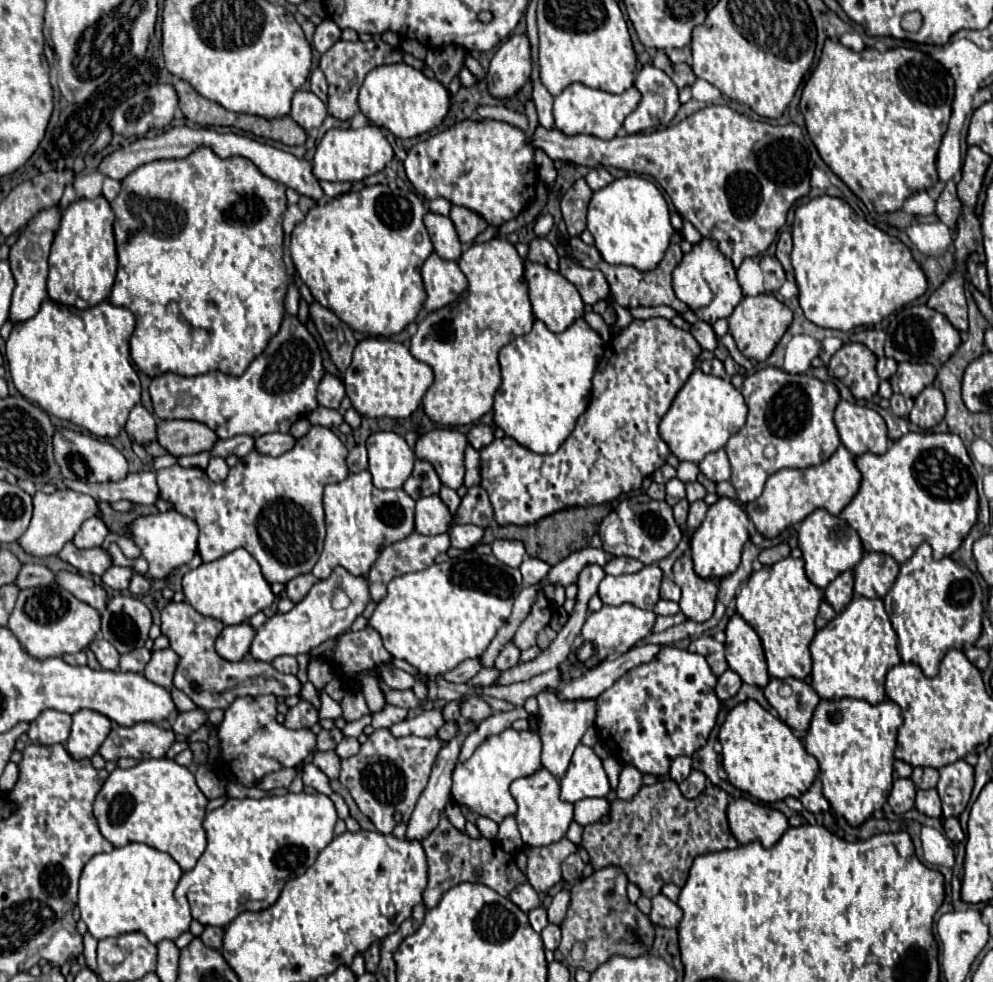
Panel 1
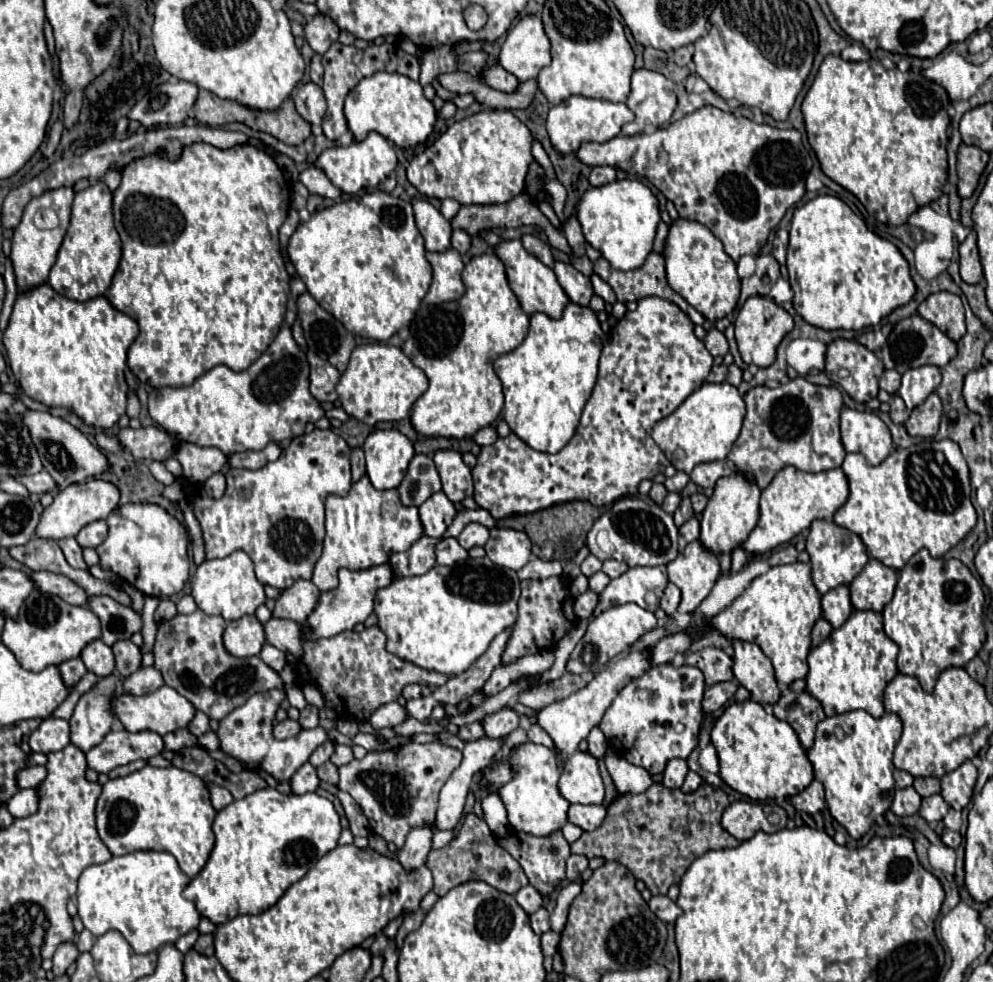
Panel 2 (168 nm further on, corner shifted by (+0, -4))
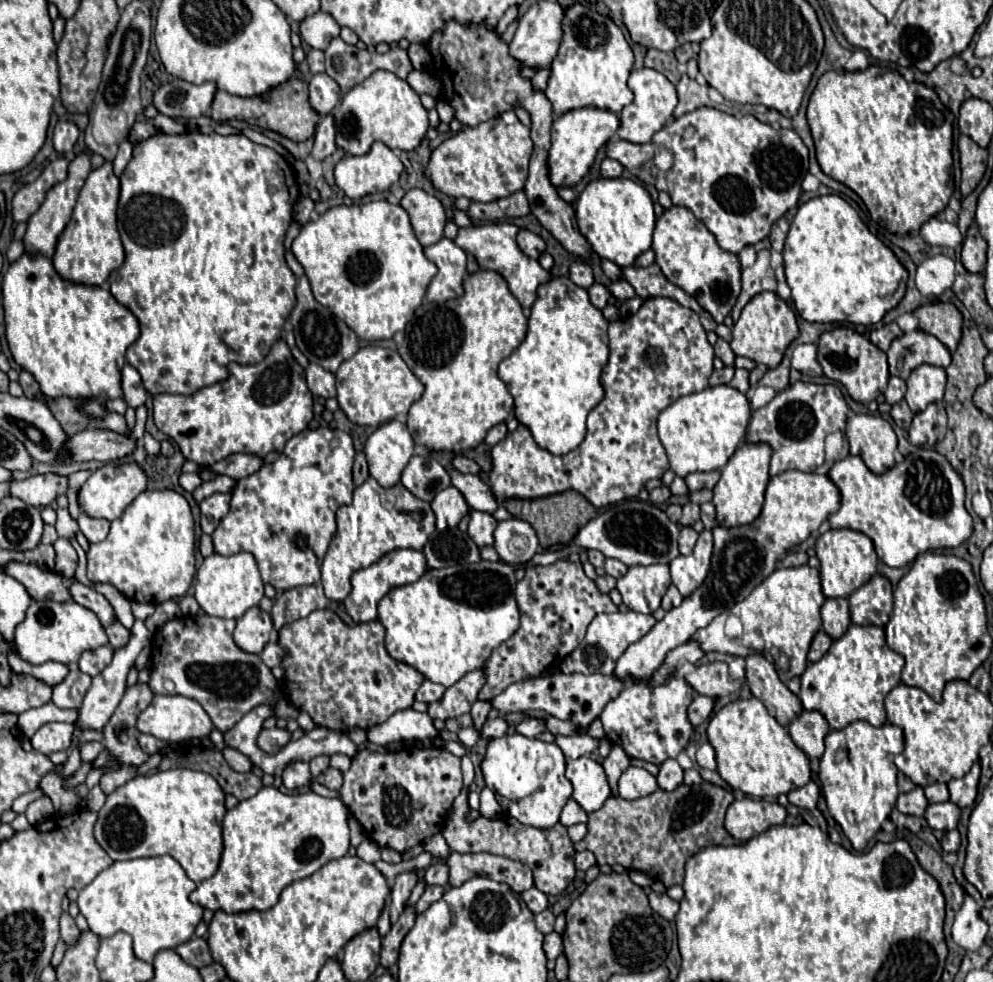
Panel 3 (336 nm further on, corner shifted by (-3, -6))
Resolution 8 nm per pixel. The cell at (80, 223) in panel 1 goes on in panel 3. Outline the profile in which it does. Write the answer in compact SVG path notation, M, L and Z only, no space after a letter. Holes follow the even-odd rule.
M104 160L104 164L100 168L94 168L86 178L86 184L80 190L78 202L70 216L70 222L58 238L52 260L62 278L80 284L102 286L108 280L110 272L120 268L120 264L124 262L124 248L116 228L118 194L120 180L112 170L112 162Z

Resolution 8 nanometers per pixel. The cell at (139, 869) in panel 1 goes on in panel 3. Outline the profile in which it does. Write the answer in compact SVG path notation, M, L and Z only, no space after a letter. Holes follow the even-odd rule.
M172 856L138 858L114 862L100 872L80 890L78 906L94 934L108 938L118 930L126 932L134 938L134 954L144 962L152 962L160 950L174 950L194 936L204 910L200 904L190 902L188 896L194 890L196 884Z

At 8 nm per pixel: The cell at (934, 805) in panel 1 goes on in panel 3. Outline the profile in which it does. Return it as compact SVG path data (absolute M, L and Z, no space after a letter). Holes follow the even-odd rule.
M952 802L930 804L926 808L924 818L928 820L930 828L934 828L934 830L952 830L952 828L956 828L956 824L960 820L960 808Z

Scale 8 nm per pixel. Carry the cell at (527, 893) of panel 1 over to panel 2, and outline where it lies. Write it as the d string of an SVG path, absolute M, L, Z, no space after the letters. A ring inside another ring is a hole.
M525 886L525 888L521 888L521 890L515 894L515 900L517 900L517 904L519 904L527 914L537 912L537 910L541 908L541 904L543 904L541 894L539 894L533 886Z

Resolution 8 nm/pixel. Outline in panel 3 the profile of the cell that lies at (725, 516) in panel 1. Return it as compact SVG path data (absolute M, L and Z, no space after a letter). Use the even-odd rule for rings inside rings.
M742 442L728 464L724 466L718 484L714 486L714 506L718 512L718 522L722 526L744 526L756 520L764 504L764 490L768 484L768 466L772 458L772 448L766 442L750 444Z

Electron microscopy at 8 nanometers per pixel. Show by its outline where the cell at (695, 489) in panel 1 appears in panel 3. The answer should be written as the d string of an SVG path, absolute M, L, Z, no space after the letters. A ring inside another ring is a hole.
M788 470L778 476L772 476L766 488L766 502L762 506L760 516L746 526L724 528L716 520L714 504L702 504L702 522L704 526L712 526L714 534L714 554L712 566L702 582L690 596L684 598L680 608L672 608L666 616L654 624L654 628L642 636L636 644L628 646L624 656L618 660L614 674L622 680L642 680L648 678L664 660L664 656L690 640L696 630L708 626L720 612L732 608L736 602L744 600L752 588L756 588L764 578L768 578L780 560L780 556L790 552L792 548L804 542L818 526L840 506L840 492L828 480L828 476L806 474L798 470Z

